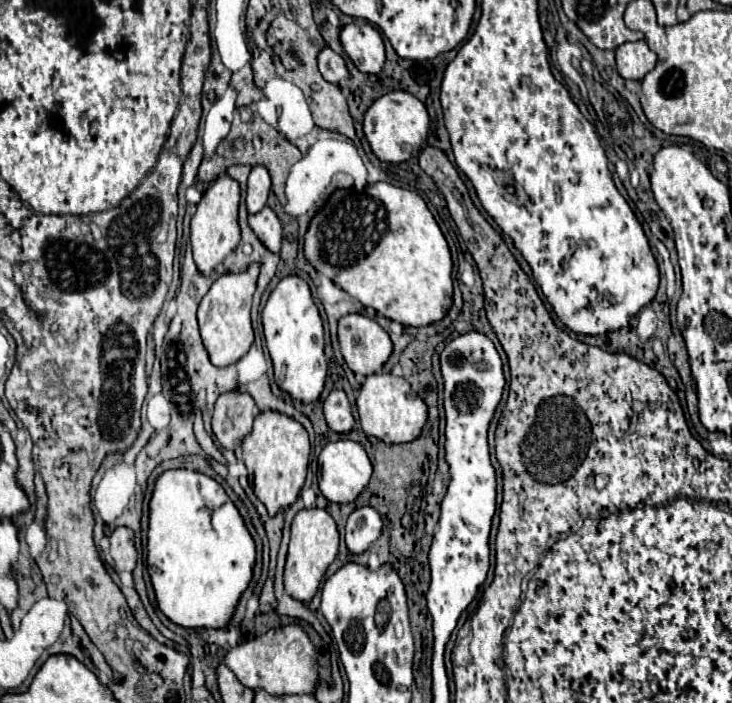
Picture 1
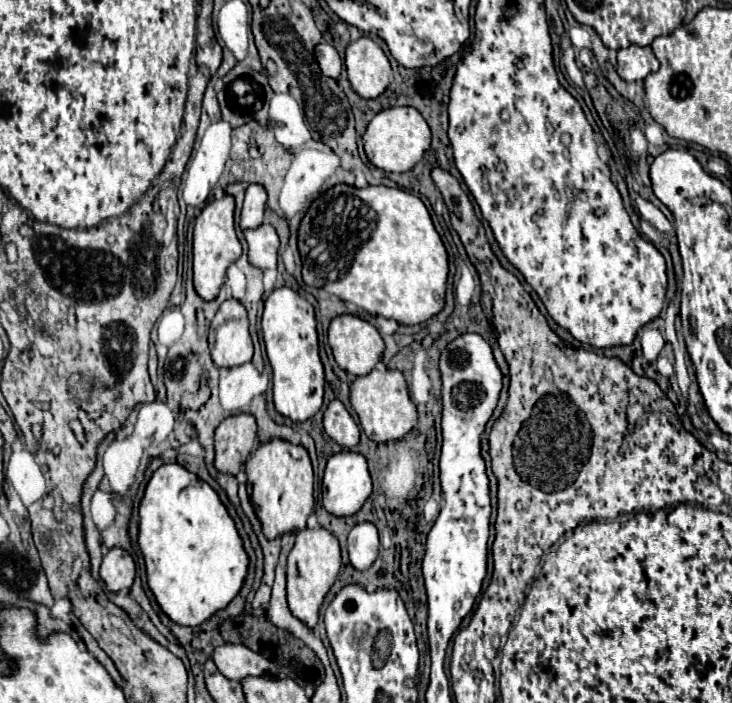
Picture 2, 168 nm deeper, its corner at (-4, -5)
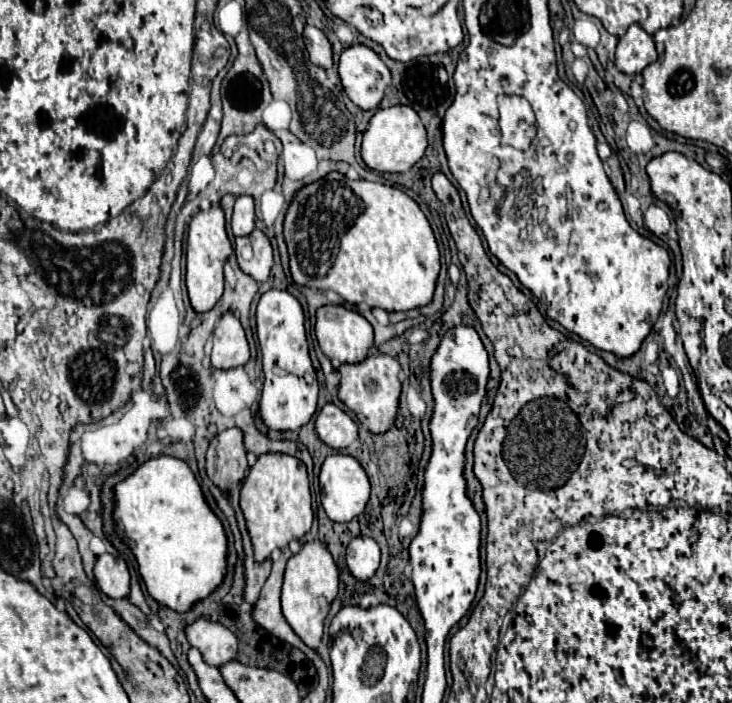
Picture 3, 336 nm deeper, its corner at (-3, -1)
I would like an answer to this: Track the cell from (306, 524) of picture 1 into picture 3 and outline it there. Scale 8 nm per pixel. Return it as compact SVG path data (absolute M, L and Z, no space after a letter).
M309 542L301 548L299 554L289 558L281 590L281 612L287 624L293 628L293 632L313 650L317 650L321 642L323 624L329 614L331 602L337 598L337 588L339 588L337 566L329 550L321 542Z

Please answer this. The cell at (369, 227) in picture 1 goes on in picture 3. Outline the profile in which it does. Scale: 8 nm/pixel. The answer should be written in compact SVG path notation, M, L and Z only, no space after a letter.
M329 172L325 178L311 182L293 194L283 222L283 236L295 284L323 292L333 290L349 304L365 302L371 308L383 308L387 312L419 308L433 298L441 268L439 248L425 214L417 202L399 188L367 180L347 180L347 176L339 172Z

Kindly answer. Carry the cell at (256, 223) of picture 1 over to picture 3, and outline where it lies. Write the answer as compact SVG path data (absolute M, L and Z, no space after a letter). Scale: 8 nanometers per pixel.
M253 230L249 236L235 238L235 254L239 268L257 284L269 278L269 270L273 266L273 248L261 230Z

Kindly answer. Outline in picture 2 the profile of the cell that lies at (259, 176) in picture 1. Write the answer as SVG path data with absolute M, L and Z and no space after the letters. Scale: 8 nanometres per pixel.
M248 184L242 214L240 214L242 230L258 228L262 224L264 210L266 210L266 200L268 200L268 194L264 192L262 184Z

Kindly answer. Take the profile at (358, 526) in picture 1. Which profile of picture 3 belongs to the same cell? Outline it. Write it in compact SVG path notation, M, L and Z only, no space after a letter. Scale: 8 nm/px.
M359 536L347 546L347 568L357 582L367 582L379 568L379 546L373 538Z

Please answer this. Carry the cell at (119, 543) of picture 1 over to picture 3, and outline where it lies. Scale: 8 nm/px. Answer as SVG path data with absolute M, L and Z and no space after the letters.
M103 554L95 564L95 582L103 594L109 598L127 598L129 596L129 570L125 560L111 554Z

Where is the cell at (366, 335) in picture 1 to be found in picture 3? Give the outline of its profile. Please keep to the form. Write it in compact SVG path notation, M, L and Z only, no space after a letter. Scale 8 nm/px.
M327 304L317 310L315 318L317 318L315 336L317 336L319 348L323 350L323 354L329 360L335 360L339 364L355 364L355 362L361 362L369 354L369 350L373 346L373 328L361 314L357 314L345 306Z

